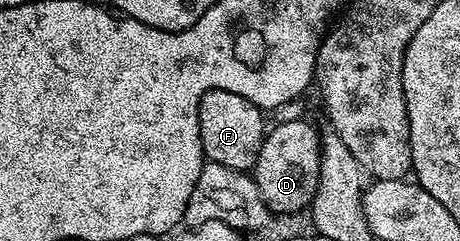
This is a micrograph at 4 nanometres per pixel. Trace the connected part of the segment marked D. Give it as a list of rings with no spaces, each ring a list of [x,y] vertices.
[[[286,121],[267,132],[252,176],[271,214],[298,213],[301,209],[303,212],[309,206],[316,195],[321,154],[319,130],[314,130],[306,121]]]

